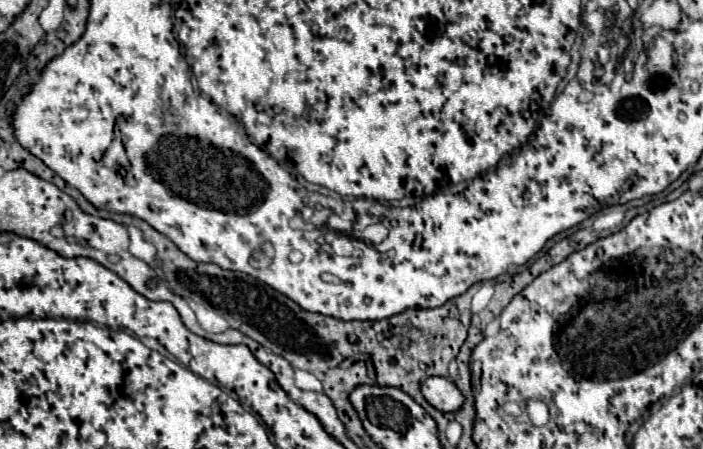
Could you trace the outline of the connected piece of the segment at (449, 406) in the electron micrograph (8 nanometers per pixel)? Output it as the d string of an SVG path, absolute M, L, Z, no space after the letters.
M428 377L422 383L422 393L430 405L446 413L458 411L464 405L464 395L460 393L460 389L444 377Z

